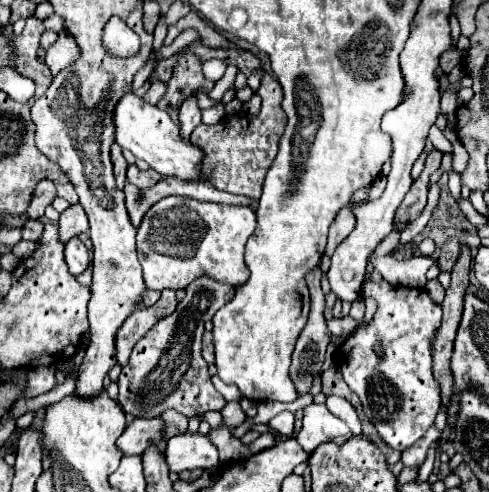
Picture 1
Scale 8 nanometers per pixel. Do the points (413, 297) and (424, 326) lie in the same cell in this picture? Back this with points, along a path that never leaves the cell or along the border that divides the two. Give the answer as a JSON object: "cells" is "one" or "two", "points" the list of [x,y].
{"cells":"one","points":[[421,312]]}

